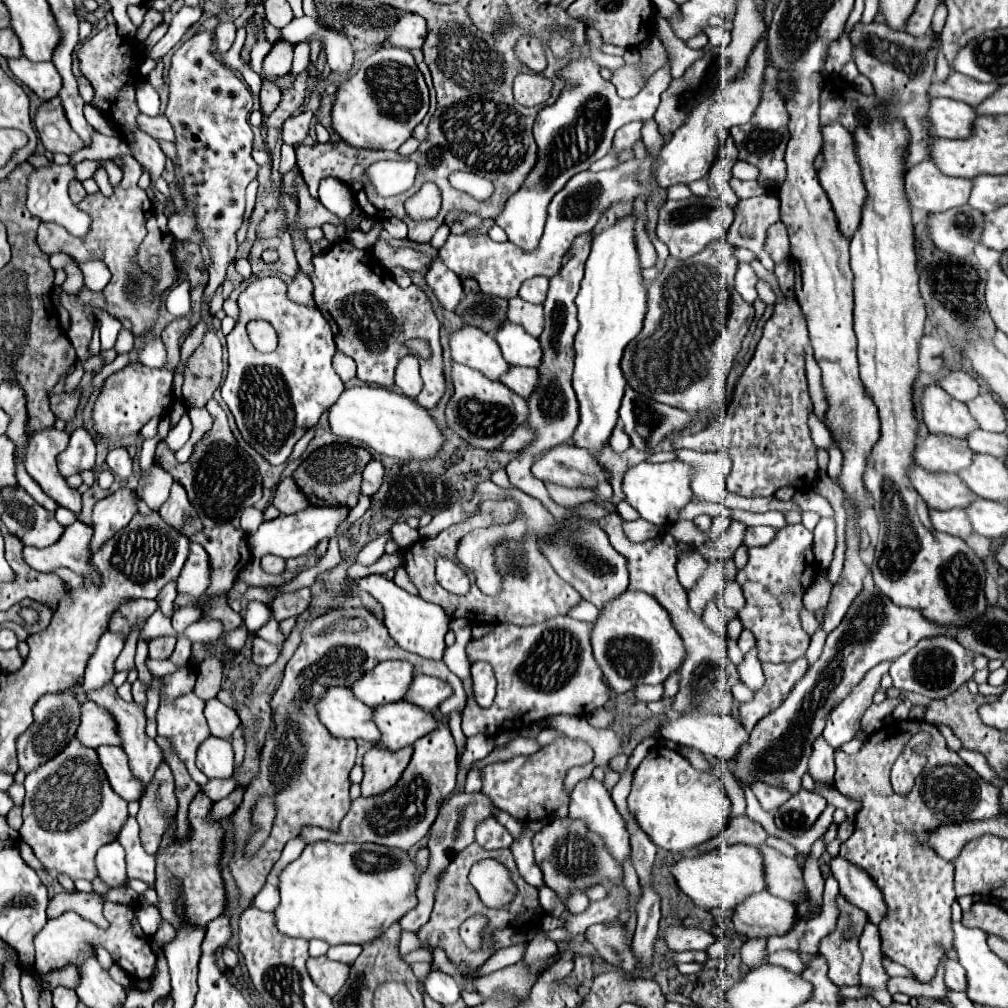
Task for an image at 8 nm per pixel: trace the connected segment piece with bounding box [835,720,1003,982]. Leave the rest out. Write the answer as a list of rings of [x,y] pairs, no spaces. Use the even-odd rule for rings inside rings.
[[[905,720],[887,722],[881,730],[873,732],[855,754],[835,750],[835,786],[837,790],[861,802],[855,818],[853,836],[841,844],[841,858],[863,868],[883,892],[887,902],[887,920],[881,922],[881,950],[897,964],[909,968],[919,982],[931,982],[943,958],[943,948],[951,948],[951,904],[953,892],[953,864],[935,856],[925,844],[925,834],[941,824],[965,820],[989,820],[1003,814],[999,788],[987,784],[975,770],[971,770],[957,752],[939,744],[941,734],[929,722]],[[929,732],[929,742],[919,744],[927,756],[925,770],[917,776],[909,794],[895,794],[889,782],[893,754],[899,752],[899,734]],[[943,946],[943,948],[939,948]]]

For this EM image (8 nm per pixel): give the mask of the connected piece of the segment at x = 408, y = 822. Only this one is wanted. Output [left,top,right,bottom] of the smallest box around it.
[301,710,457,850]

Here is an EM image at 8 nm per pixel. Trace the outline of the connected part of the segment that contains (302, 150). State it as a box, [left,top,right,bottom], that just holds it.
[297,142,389,210]

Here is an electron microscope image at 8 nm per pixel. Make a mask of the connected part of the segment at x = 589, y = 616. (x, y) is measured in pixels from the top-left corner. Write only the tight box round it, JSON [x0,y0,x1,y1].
[567,600,599,622]

